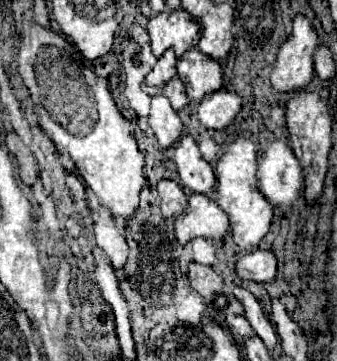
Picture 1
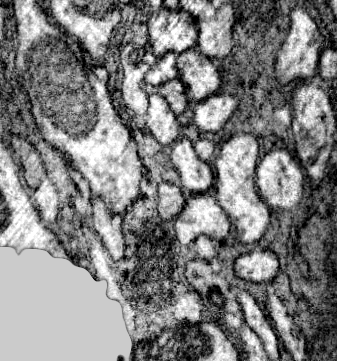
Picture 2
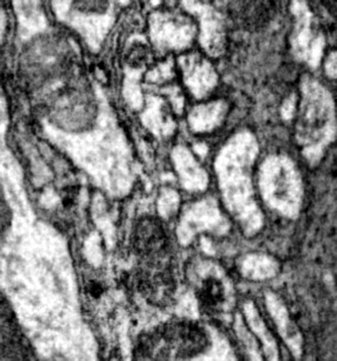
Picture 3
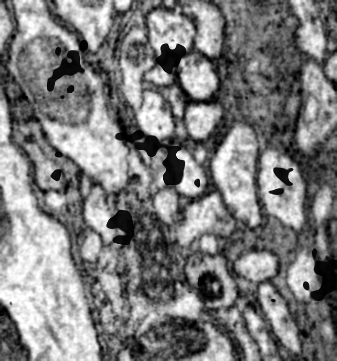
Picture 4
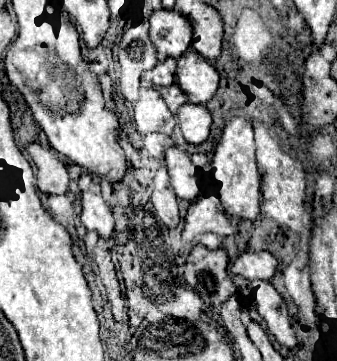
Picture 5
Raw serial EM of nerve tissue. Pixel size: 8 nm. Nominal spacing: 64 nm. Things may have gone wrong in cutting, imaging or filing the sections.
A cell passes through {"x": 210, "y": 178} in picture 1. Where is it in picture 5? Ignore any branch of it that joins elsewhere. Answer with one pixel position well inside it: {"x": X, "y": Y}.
{"x": 186, "y": 180}

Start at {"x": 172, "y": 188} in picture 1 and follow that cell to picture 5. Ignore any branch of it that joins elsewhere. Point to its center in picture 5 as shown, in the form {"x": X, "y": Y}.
{"x": 166, "y": 204}

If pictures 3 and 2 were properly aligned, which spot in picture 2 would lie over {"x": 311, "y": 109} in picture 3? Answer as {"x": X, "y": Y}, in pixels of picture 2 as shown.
{"x": 311, "y": 109}

